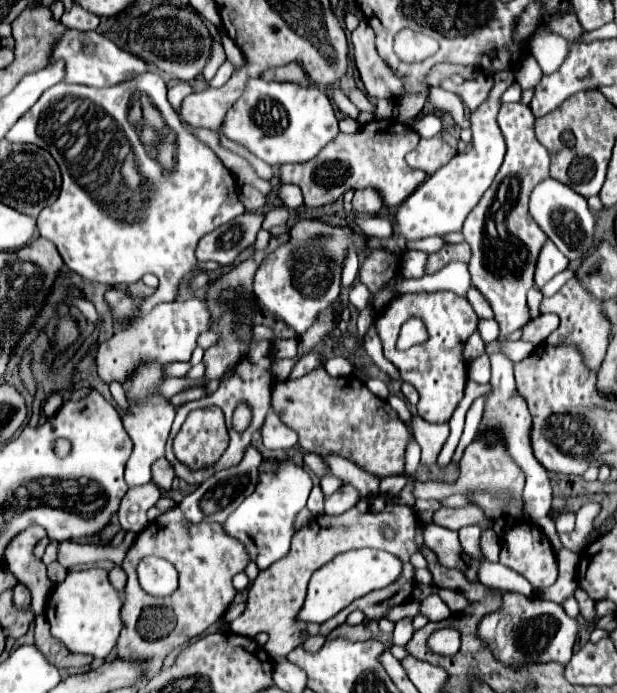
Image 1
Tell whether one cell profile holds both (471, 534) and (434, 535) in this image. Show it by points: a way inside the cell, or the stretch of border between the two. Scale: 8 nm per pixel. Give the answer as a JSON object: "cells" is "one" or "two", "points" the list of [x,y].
{"cells":"two","points":[[457,531],[461,546],[464,548],[464,551],[468,553],[468,555],[471,555],[472,557],[479,558]]}

